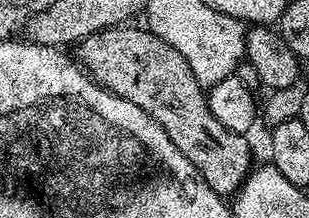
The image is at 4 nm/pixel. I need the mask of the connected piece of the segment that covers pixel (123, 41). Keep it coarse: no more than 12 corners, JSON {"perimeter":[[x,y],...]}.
{"perimeter":[[145,26],[92,33],[76,59],[140,105],[217,195],[252,170],[184,57]]}

